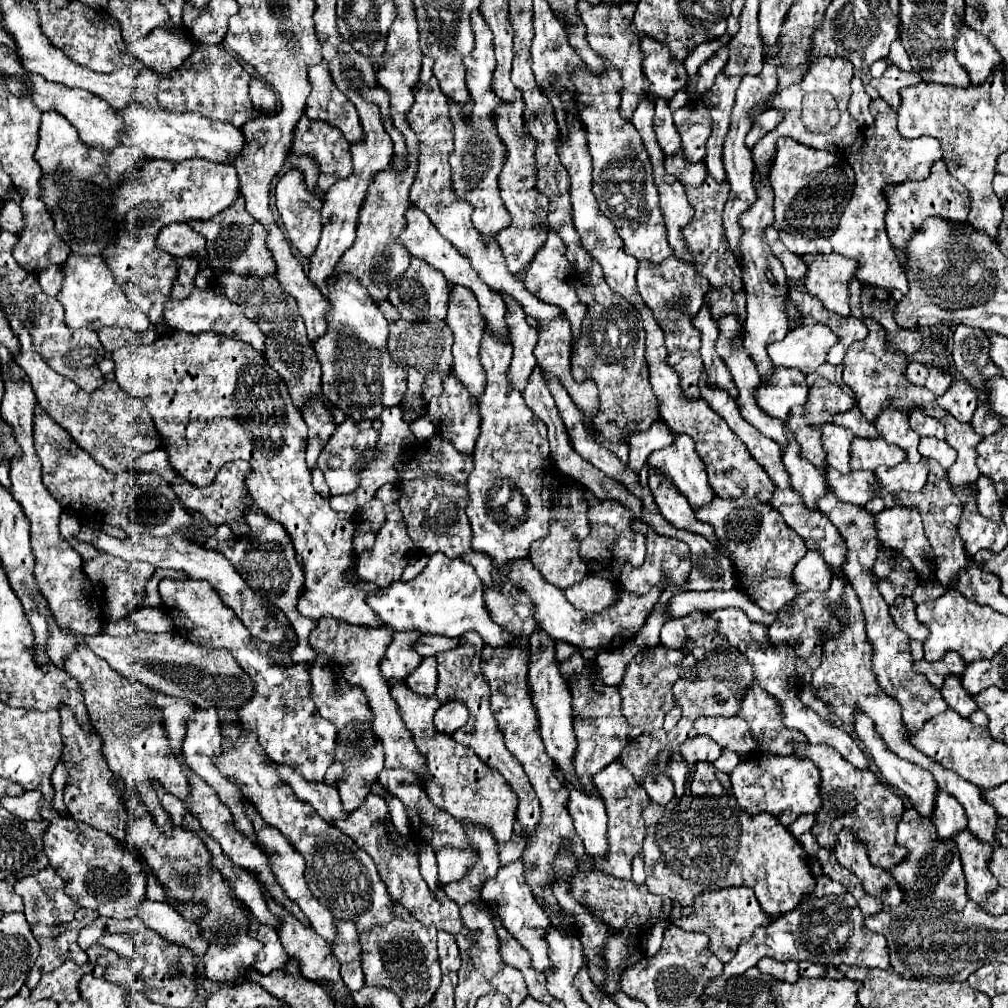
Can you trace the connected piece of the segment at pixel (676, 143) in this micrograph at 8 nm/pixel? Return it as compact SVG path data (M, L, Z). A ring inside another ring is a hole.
M657 99L655 117L653 117L653 129L655 129L655 135L657 135L659 147L663 149L663 153L665 153L667 157L679 153L681 137L677 135L677 129L675 129L675 125L673 125L671 111L669 111L665 99Z

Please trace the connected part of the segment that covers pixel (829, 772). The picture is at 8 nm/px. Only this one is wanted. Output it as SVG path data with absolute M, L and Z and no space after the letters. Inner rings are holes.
M797 743L795 755L813 761L821 773L819 791L823 803L815 813L815 823L811 827L811 833L821 847L835 851L841 829L849 829L857 841L865 843L869 861L873 865L887 869L903 861L907 851L895 843L895 827L905 811L901 795L897 795L889 785L883 785L873 771L857 771L857 767L853 767L851 763L845 763L845 759L841 759L841 755L837 755L829 745Z

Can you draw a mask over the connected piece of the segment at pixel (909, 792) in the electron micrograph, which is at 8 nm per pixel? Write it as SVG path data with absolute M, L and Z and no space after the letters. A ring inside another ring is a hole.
M855 711L853 715L853 729L857 733L857 739L867 747L871 759L875 761L875 765L879 767L881 775L885 777L885 781L889 785L893 785L895 789L899 789L901 793L905 793L911 799L913 809L921 815L921 817L929 817L933 819L933 795L937 795L937 783L933 779L933 775L929 775L929 771L917 767L915 763L909 763L897 755L893 755L893 751L889 751L889 747L885 747L885 741L881 739L881 735L877 735L875 731L875 723L861 711Z

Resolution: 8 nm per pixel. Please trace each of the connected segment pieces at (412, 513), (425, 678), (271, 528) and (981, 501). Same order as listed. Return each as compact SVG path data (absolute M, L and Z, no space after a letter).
M427 477L425 481L402 481L400 492L399 505L405 517L409 537L417 543L417 549L421 549L427 555L445 553L453 559L465 559L465 563L473 565L483 585L489 587L489 583L493 583L493 563L489 563L487 555L477 555L477 551L469 551L471 531L465 515L469 493L465 491L465 485L449 485L449 483L441 483L435 477Z
M425 657L421 665L405 679L405 683L419 695L433 695L437 685L437 661L435 657Z
M249 511L245 515L247 523L251 525L251 535L245 539L235 539L235 535L231 535L229 527L217 527L213 535L209 535L205 539L205 547L213 547L213 551L221 551L221 555L225 555L233 567L237 569L237 573L247 581L247 585L251 589L255 589L257 593L265 595L273 605L277 605L289 619L289 623L295 627L297 631L297 645L291 652L291 659L294 664L307 663L315 660L315 652L309 644L309 631L313 631L313 627L317 625L313 619L303 617L297 611L297 601L299 595L303 591L303 573L301 567L297 565L297 553L293 551L293 543L289 539L289 533L285 531L285 527L281 527L281 523L269 519L265 513L261 511Z
M979 477L977 481L977 509L981 511L981 515L985 515L987 519L993 519L993 521L1003 521L1003 515L1001 515L1001 503L997 499L997 493L995 493L995 487L993 483L987 479L987 477Z

